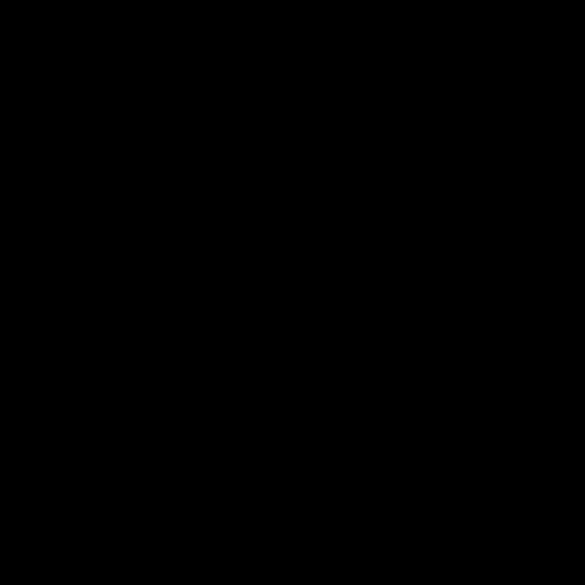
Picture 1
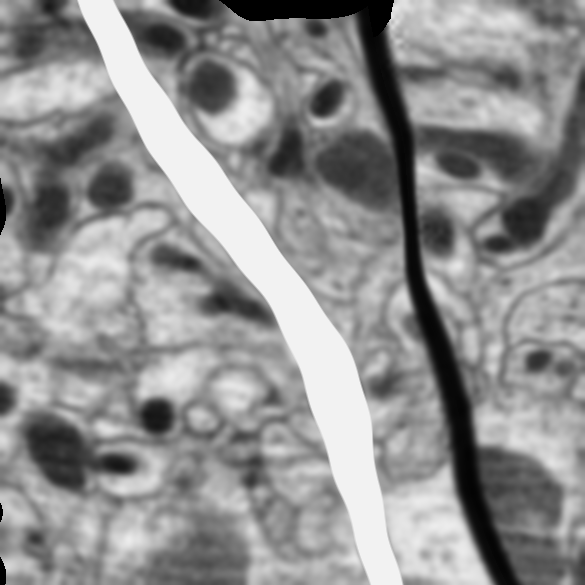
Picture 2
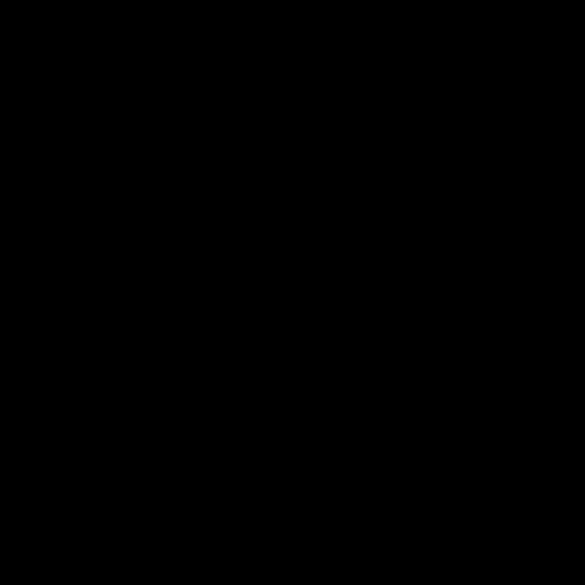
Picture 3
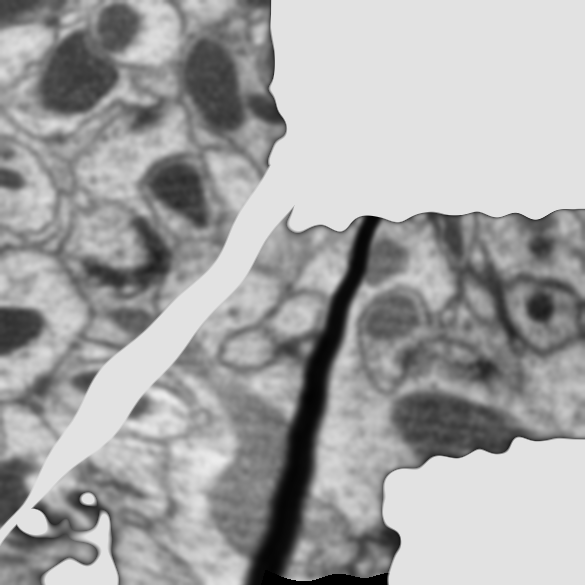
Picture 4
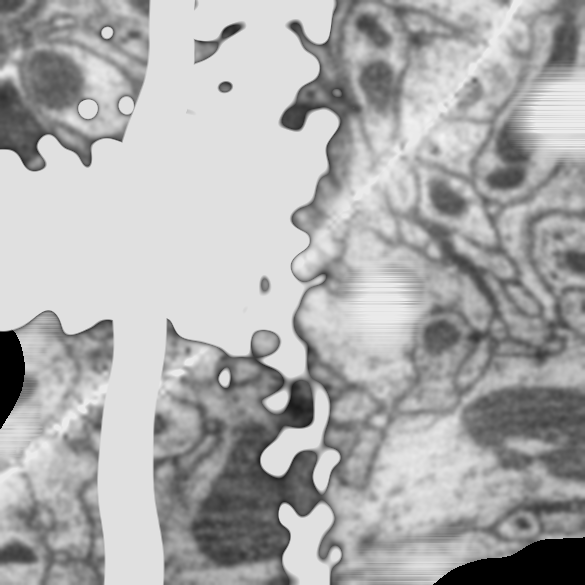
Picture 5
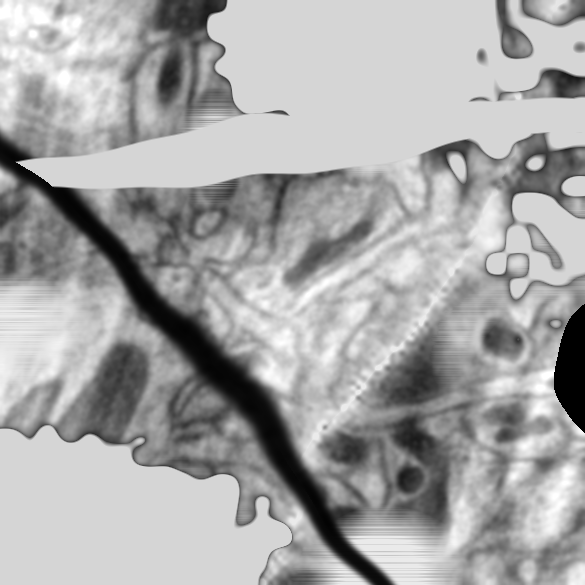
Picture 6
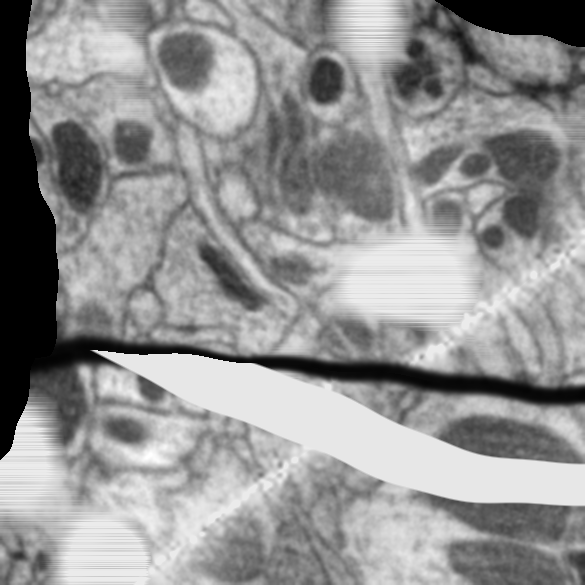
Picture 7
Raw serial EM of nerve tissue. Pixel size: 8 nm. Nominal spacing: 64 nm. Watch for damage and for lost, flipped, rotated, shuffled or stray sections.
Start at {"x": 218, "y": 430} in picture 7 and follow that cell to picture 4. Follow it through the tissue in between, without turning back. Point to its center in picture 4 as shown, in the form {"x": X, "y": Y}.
{"x": 298, "y": 317}

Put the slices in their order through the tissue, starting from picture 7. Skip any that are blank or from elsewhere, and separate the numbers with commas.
7, 6, 2, 5, 4

